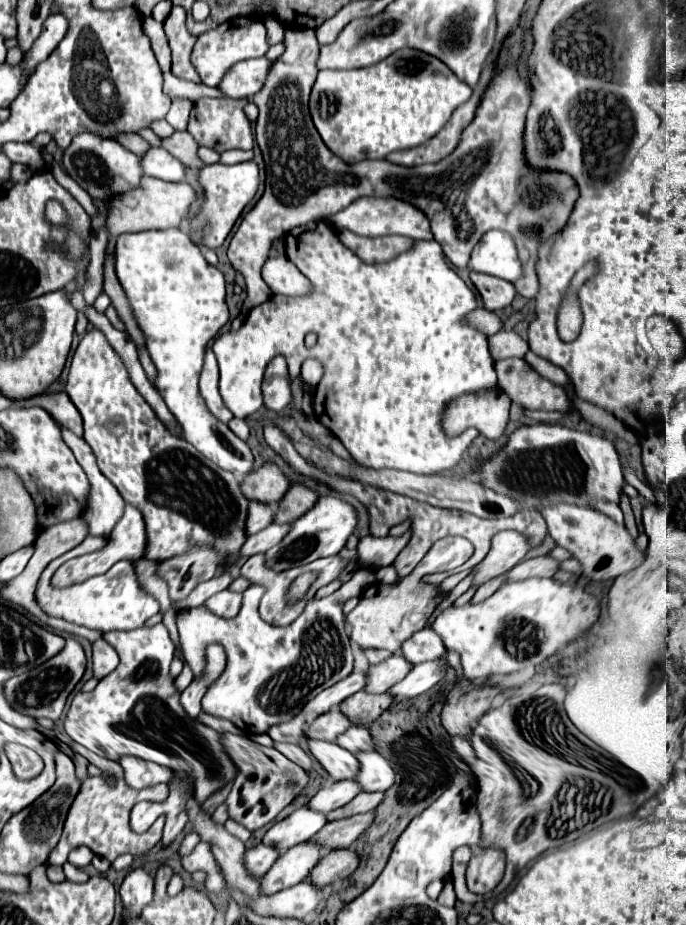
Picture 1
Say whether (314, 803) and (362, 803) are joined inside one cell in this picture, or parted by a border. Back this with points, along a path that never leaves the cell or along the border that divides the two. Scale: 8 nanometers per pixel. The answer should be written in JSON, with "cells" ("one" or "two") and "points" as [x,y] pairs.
{"cells":"two","points":[[326,814],[343,807],[361,792]]}

